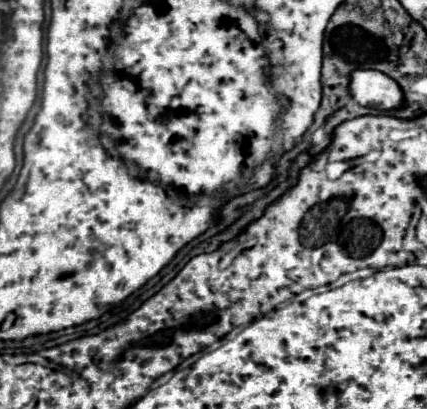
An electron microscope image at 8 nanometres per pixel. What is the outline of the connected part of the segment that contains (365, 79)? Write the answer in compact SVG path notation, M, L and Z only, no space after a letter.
M357 69L355 73L351 73L349 89L359 105L375 107L381 111L403 109L407 105L399 83L381 71Z

